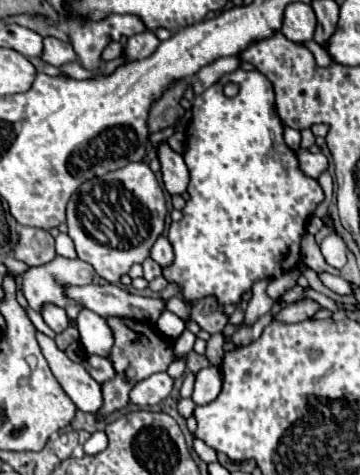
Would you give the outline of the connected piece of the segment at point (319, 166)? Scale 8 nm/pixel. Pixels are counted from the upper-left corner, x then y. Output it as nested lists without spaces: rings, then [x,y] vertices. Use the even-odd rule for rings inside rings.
[[[301,150],[301,154],[299,154],[299,168],[309,178],[315,178],[317,180],[327,170],[327,158],[321,152],[311,154],[307,150]],[[301,160],[303,160],[303,164],[301,164]]]

